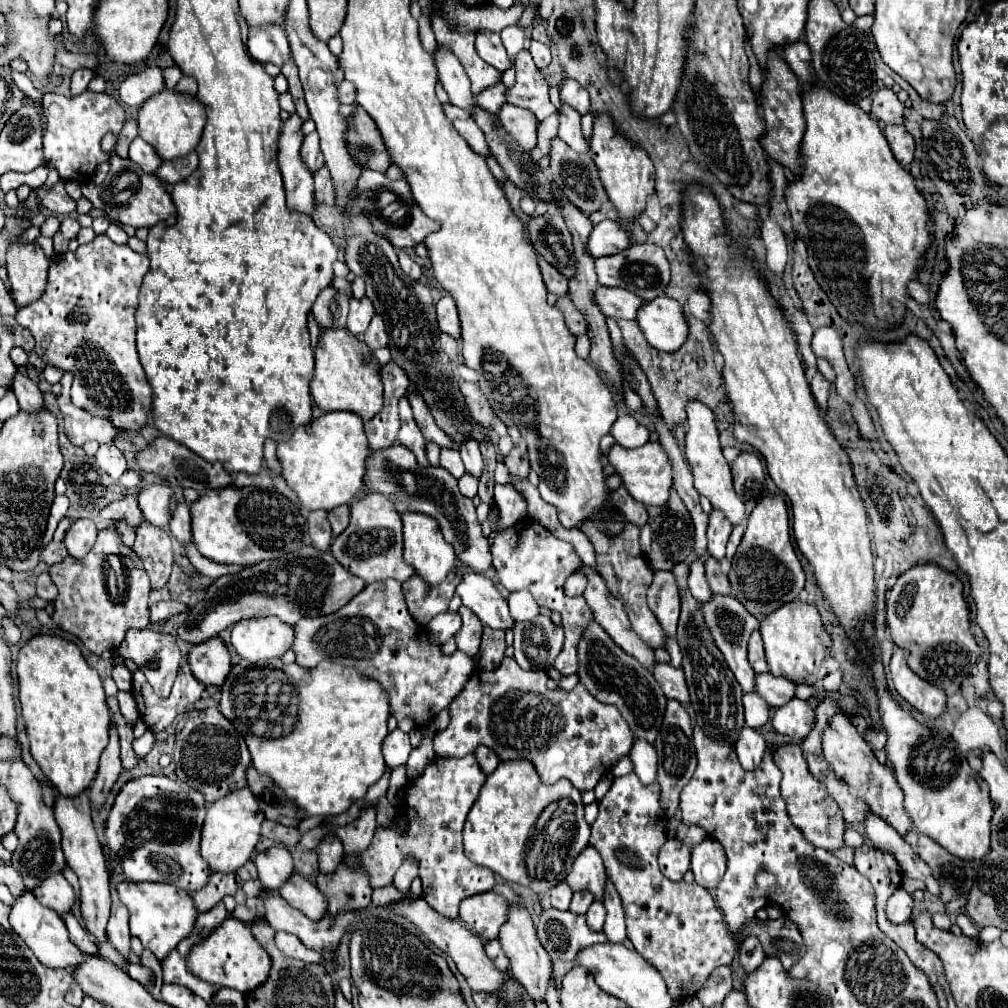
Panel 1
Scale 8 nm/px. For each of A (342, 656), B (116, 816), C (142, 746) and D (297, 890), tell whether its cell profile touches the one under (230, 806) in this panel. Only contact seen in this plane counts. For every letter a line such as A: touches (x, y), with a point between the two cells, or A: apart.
A: apart
B: touches (200, 841)
C: apart
D: apart

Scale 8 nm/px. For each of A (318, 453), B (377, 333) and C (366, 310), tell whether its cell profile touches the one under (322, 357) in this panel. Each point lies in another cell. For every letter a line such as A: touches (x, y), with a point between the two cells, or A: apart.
A: touches (347, 411)
B: touches (365, 343)
C: touches (352, 333)

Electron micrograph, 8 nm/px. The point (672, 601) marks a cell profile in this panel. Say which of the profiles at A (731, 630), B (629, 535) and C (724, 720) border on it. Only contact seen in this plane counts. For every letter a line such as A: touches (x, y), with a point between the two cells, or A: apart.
A: apart
B: touches (652, 610)
C: touches (679, 600)

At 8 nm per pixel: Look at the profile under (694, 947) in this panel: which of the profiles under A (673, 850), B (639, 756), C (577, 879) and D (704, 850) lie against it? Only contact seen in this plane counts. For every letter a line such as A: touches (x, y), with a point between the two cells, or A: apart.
A: touches (660, 868)
B: touches (642, 781)
C: touches (600, 857)
D: touches (703, 886)

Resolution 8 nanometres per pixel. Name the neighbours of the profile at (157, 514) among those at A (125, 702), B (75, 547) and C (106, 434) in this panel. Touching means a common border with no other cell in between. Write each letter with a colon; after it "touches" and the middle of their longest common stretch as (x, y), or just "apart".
A: apart
B: apart
C: apart

